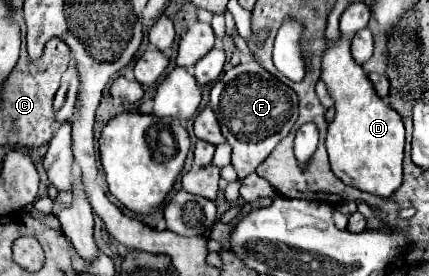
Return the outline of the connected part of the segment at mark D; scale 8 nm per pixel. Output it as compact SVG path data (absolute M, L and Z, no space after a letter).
M340 35L338 41L326 39L320 79L324 81L336 111L326 135L332 171L346 185L360 191L368 191L378 197L392 195L402 185L404 123L402 117L376 95L364 67L352 59L348 37Z

